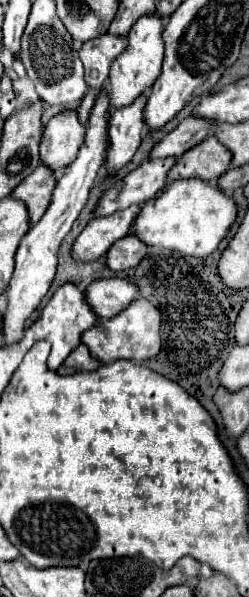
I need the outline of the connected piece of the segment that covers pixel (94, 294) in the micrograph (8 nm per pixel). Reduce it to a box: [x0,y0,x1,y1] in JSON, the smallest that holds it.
[85,277,139,319]

